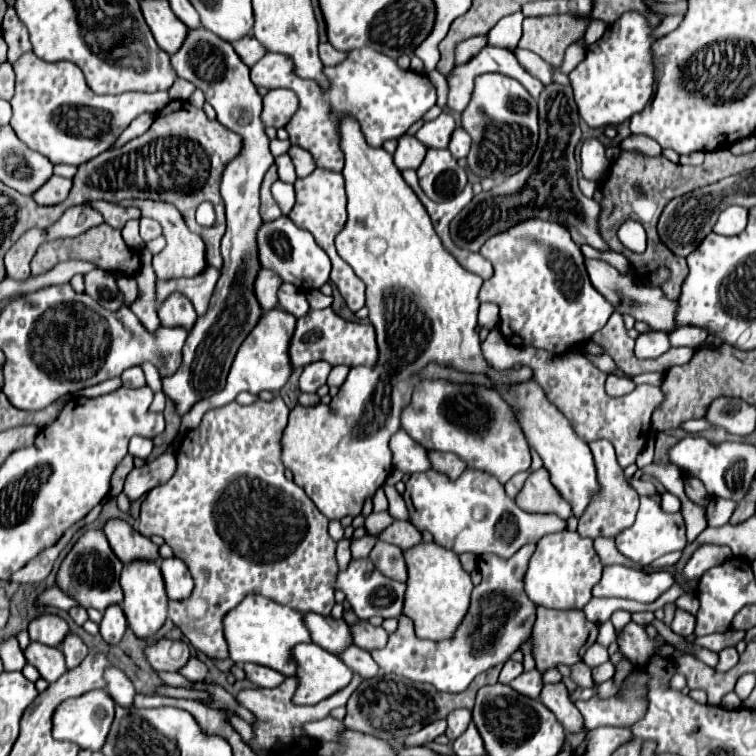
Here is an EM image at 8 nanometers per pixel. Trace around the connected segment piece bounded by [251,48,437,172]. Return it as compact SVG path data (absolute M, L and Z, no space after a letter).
M359 48L349 52L349 58L343 66L329 66L325 68L329 74L331 90L321 90L317 82L303 80L293 74L293 62L283 54L265 54L253 68L251 80L257 86L273 88L289 88L295 90L299 96L299 110L295 118L289 120L285 130L289 132L289 140L295 146L305 148L313 154L317 166L327 166L329 170L341 172L343 158L341 148L337 146L337 114L347 112L361 122L361 130L365 130L367 142L379 148L385 140L399 138L405 134L423 114L435 106L435 86L425 74L413 70L401 70L397 62L373 48Z

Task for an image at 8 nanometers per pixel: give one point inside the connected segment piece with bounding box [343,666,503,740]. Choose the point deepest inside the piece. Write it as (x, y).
(388, 707)

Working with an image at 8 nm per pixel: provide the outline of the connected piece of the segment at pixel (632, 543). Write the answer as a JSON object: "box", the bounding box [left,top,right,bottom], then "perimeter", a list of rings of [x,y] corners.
{"box":[617,496,673,566],"perimeter":[[[641,496],[637,520],[617,538],[617,550],[639,566],[649,566],[673,550],[673,516],[663,512],[659,500]]]}

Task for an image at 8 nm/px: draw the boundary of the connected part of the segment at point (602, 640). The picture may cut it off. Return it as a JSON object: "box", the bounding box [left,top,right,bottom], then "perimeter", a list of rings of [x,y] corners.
{"box":[597,620,615,646],"perimeter":[[[611,620],[599,624],[599,638],[597,638],[597,642],[599,642],[601,646],[609,646],[613,640],[615,640],[615,630],[613,630]]]}

